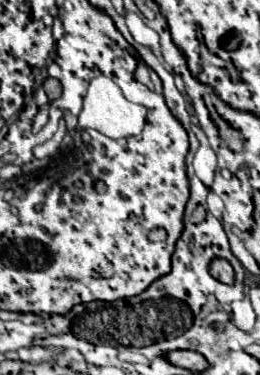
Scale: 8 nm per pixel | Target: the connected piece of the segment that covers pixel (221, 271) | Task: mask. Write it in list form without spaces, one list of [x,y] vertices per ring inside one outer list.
[[[214,259],[212,265],[210,265],[210,273],[218,281],[222,281],[226,285],[232,285],[234,283],[234,269],[232,269],[232,265],[226,259]]]

